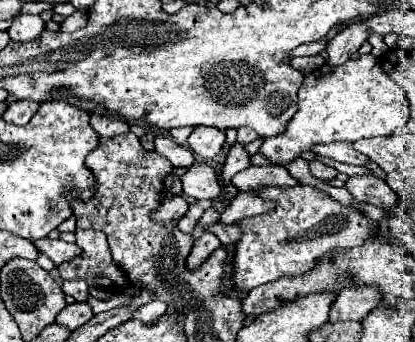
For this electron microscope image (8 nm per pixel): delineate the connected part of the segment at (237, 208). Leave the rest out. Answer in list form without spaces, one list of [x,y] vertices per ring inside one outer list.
[[[255,190],[239,192],[235,200],[231,200],[231,204],[221,212],[221,222],[235,224],[247,216],[257,216],[259,212],[265,210],[267,210],[267,202],[259,200],[259,196],[255,196]]]

